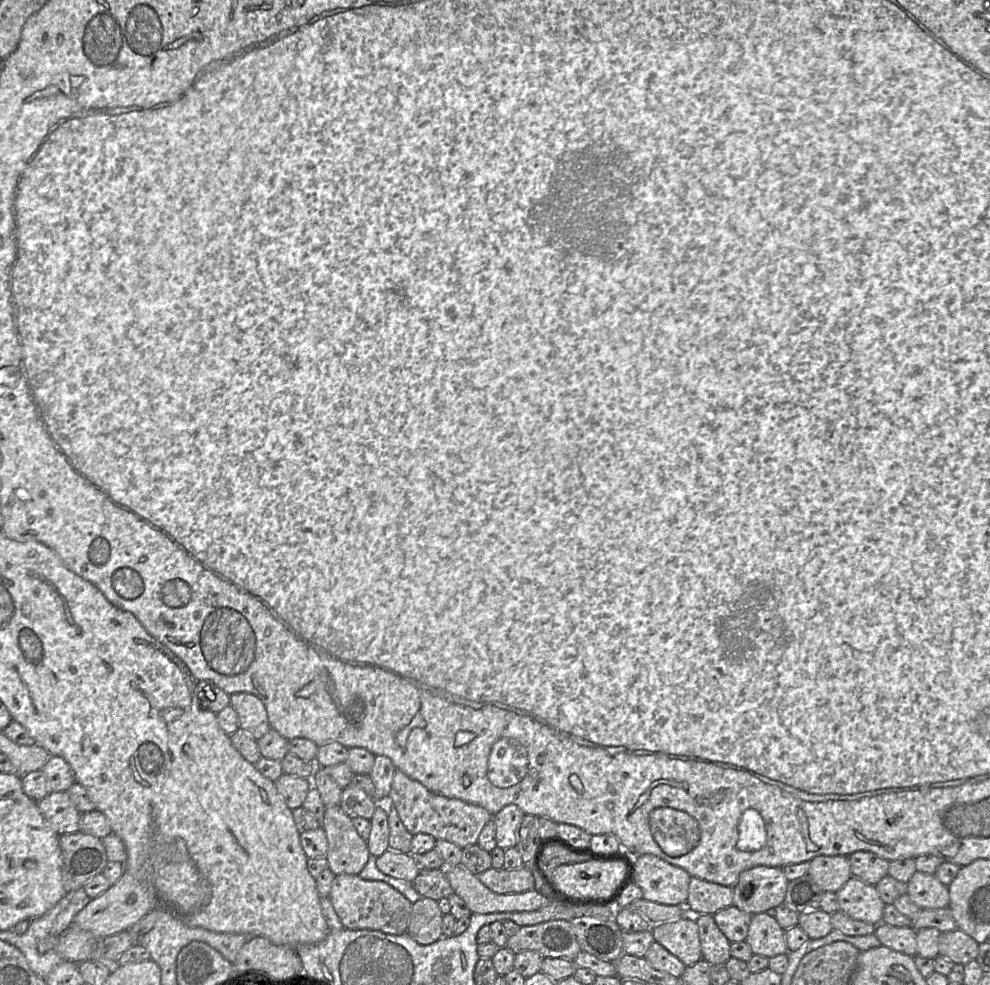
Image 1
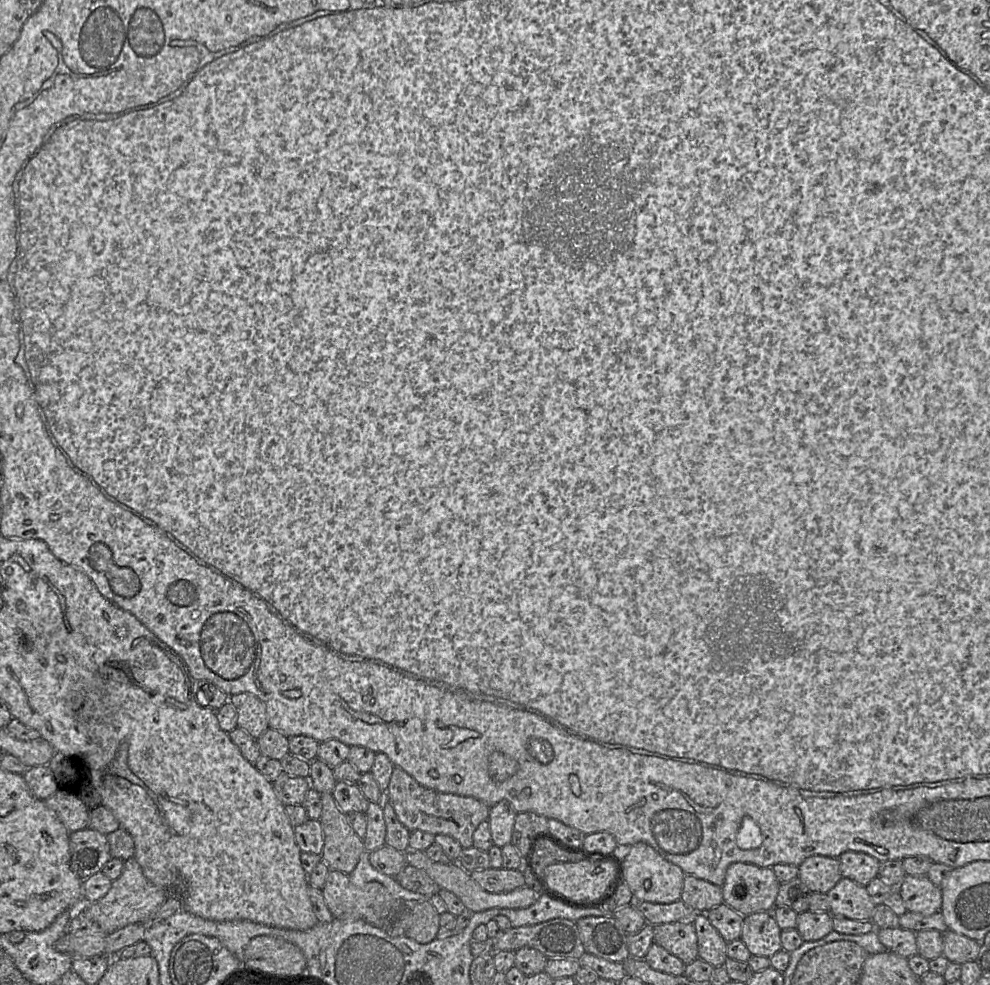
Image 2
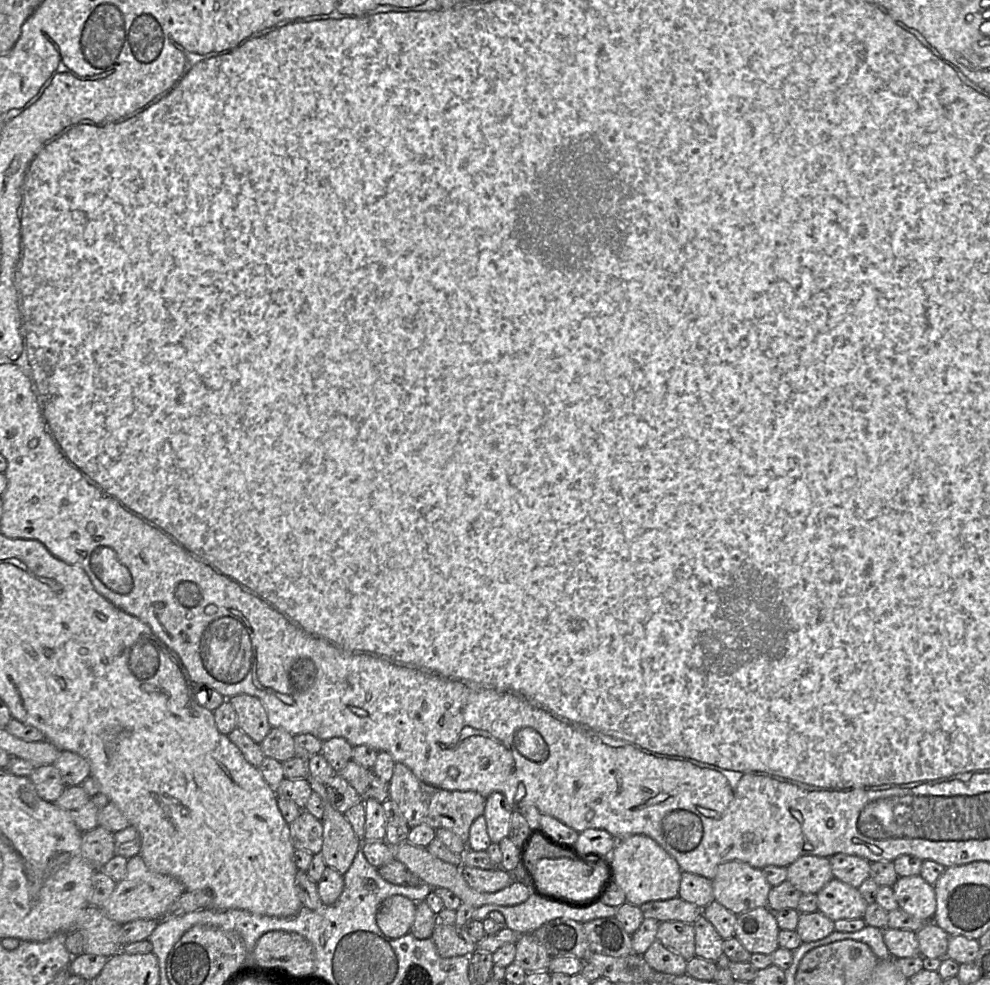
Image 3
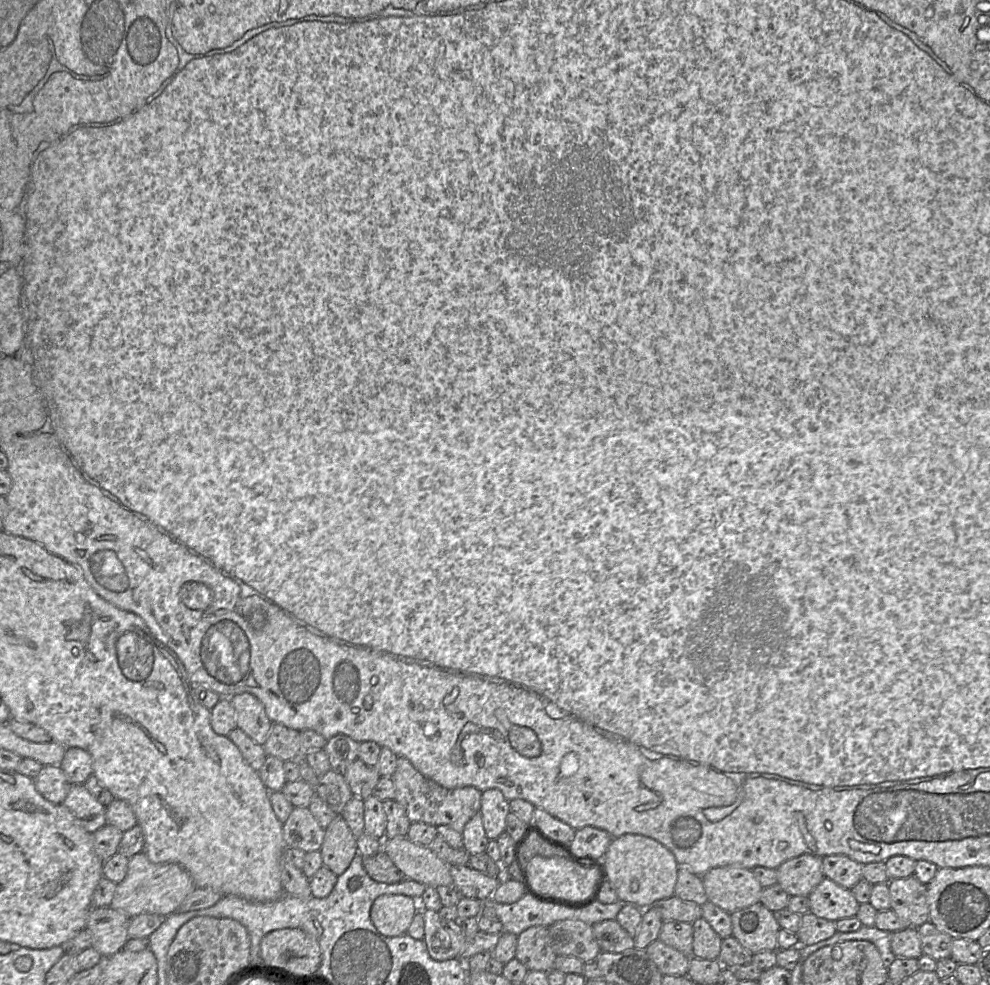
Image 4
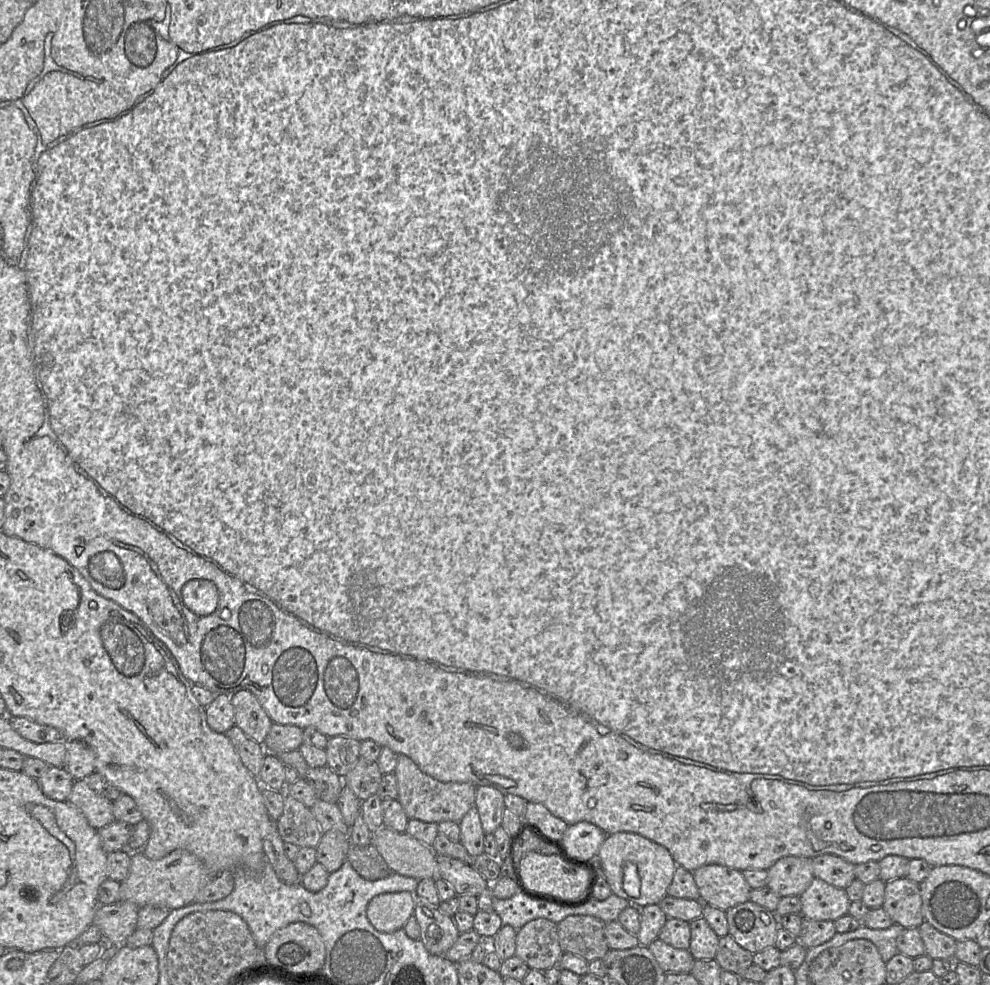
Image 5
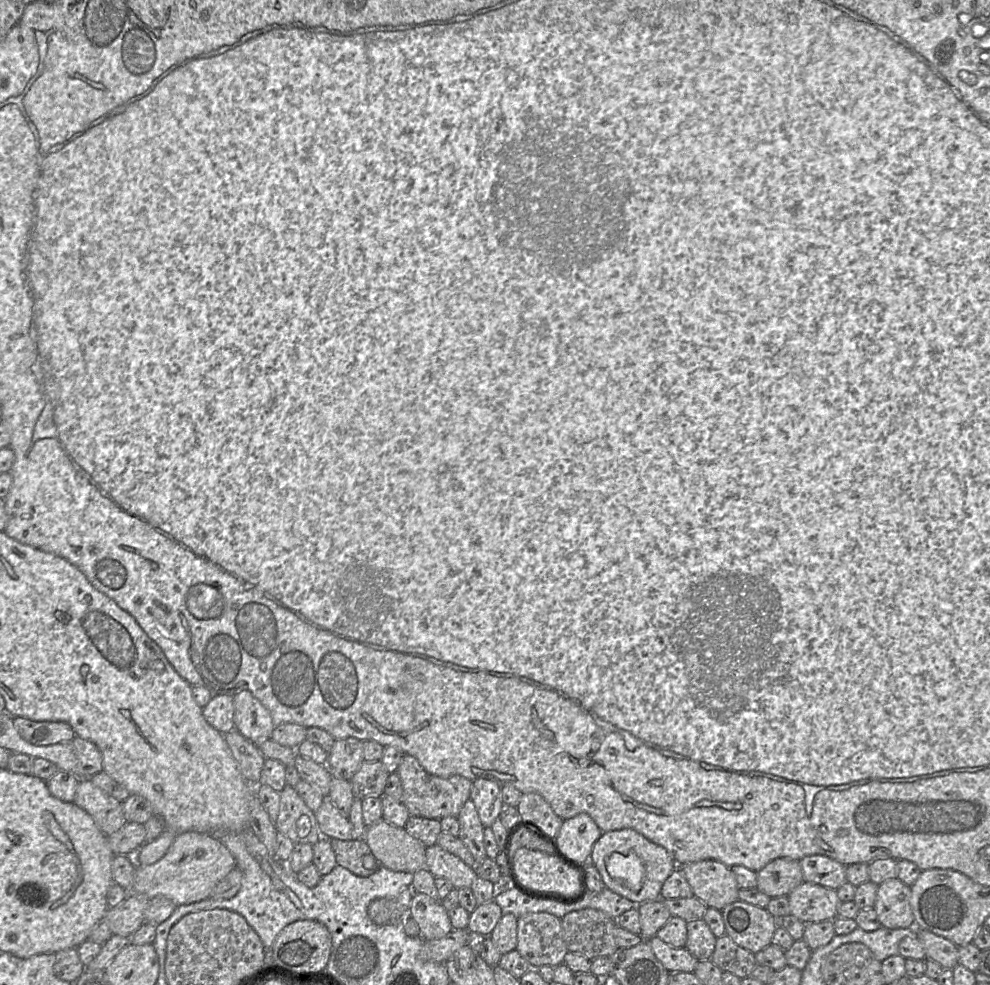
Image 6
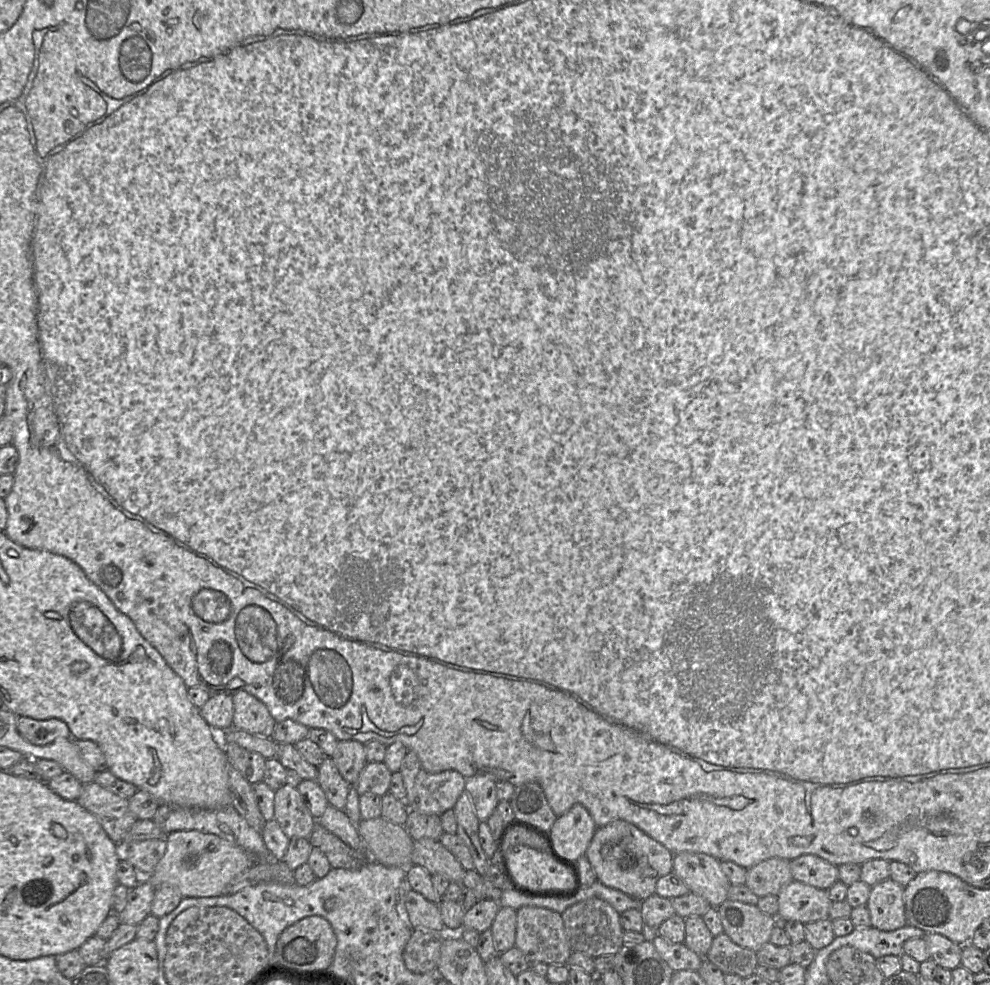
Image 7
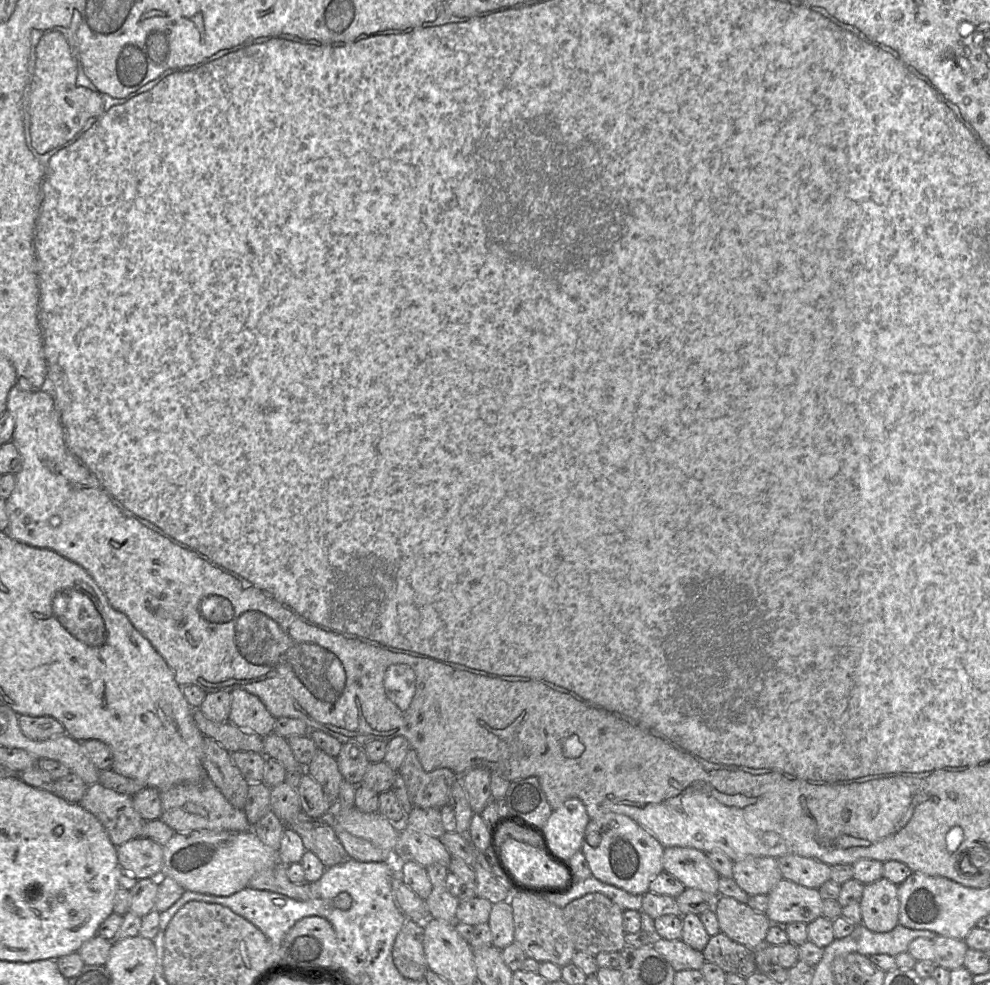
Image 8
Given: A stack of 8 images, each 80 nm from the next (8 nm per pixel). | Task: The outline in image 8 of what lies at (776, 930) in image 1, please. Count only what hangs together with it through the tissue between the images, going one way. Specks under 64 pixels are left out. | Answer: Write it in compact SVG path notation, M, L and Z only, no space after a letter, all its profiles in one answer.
M718 896L714 902L720 932L750 949L766 943L771 921L765 913L757 912L734 898Z

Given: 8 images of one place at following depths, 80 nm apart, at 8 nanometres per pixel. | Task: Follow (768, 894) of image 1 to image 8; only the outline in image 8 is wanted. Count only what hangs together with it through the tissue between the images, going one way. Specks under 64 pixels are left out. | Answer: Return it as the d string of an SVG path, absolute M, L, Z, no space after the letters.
M666 847L663 870L676 877L686 888L718 895L719 874L706 853L691 847Z

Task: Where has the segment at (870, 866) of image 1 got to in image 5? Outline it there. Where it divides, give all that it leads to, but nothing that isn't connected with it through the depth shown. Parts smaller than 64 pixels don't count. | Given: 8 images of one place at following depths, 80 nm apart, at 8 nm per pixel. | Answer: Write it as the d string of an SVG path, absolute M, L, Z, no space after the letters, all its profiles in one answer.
M823 854L811 858L814 878L819 878L830 885L846 889L855 877L855 864L843 858Z

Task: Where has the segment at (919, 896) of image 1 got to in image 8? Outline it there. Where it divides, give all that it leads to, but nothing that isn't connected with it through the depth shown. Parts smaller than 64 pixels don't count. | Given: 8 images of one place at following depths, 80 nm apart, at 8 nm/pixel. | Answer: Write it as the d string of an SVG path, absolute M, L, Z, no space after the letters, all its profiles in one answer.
M882 877L866 884L859 901L862 924L874 932L889 932L899 924L898 885Z

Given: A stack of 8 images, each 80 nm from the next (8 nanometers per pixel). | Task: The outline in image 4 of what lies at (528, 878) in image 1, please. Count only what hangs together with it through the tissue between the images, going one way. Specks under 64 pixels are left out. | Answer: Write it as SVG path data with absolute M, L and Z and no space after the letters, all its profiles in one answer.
M451 865L450 874L455 889L462 897L479 901L489 899L500 884L499 879L486 876L469 865Z

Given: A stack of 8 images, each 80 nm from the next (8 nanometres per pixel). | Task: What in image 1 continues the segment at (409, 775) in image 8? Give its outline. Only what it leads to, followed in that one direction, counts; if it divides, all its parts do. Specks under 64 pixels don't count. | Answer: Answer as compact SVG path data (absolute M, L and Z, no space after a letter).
M398 769L393 777L388 804L395 806L402 823L413 836L419 833L429 834L436 840L454 843L461 849L477 844L481 831L493 819L493 815L485 808L435 794Z

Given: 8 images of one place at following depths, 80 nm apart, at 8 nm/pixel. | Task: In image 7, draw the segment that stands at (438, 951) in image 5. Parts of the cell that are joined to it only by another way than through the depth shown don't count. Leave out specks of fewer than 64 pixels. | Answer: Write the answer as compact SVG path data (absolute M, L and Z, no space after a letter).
M413 889L406 893L404 903L413 928L426 928L437 932L445 932L438 904L428 901Z

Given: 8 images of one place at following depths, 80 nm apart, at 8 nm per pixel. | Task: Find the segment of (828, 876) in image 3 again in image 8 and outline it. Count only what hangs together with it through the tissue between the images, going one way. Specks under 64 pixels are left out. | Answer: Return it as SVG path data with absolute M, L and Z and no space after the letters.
M747 857L734 862L732 879L752 896L768 895L783 878L776 858Z

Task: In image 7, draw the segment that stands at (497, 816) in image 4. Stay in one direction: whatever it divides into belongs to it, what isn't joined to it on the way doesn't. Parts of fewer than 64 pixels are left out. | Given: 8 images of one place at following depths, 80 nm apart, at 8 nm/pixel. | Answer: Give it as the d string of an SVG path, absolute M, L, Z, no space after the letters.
M478 774L465 778L465 791L470 795L474 811L480 821L487 822L499 802L497 780L491 775Z

